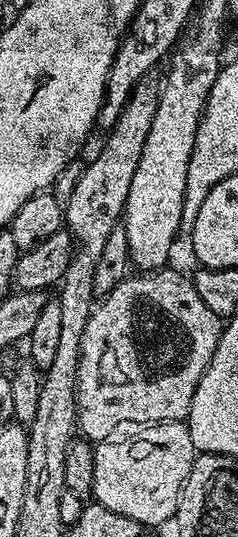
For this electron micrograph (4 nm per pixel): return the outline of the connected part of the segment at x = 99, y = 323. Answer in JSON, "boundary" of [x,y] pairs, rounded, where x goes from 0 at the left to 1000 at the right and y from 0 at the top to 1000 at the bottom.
{"boundary":[[[676,501],[634,508],[571,508],[529,518],[483,534],[462,547],[433,551],[391,570],[378,590],[361,598],[361,613],[345,620],[345,650],[328,680],[328,717],[319,719],[319,793],[332,808],[374,821],[454,821],[517,788],[567,791],[634,791],[643,788],[731,788],[786,782],[798,754],[815,747],[815,732],[832,724],[832,709],[866,695],[882,672],[899,665],[899,650],[924,633],[933,598],[832,553],[832,538],[815,538],[803,518],[739,505]]]}

